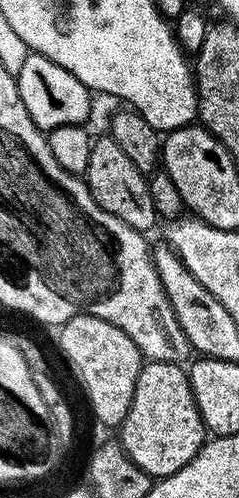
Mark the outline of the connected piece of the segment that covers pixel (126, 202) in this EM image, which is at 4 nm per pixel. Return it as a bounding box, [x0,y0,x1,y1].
[85,137,157,233]

